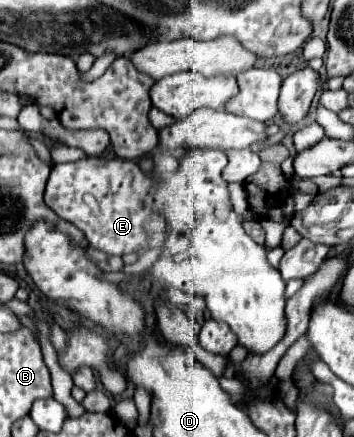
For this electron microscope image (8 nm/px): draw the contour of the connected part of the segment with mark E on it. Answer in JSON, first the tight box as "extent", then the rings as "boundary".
{"extent":[45,159,151,255],"boundary":[[[79,159],[53,167],[45,187],[45,205],[61,219],[79,227],[91,247],[109,255],[137,253],[147,239],[143,225],[149,213],[143,209],[143,199],[149,187],[151,179],[135,161]]]}

